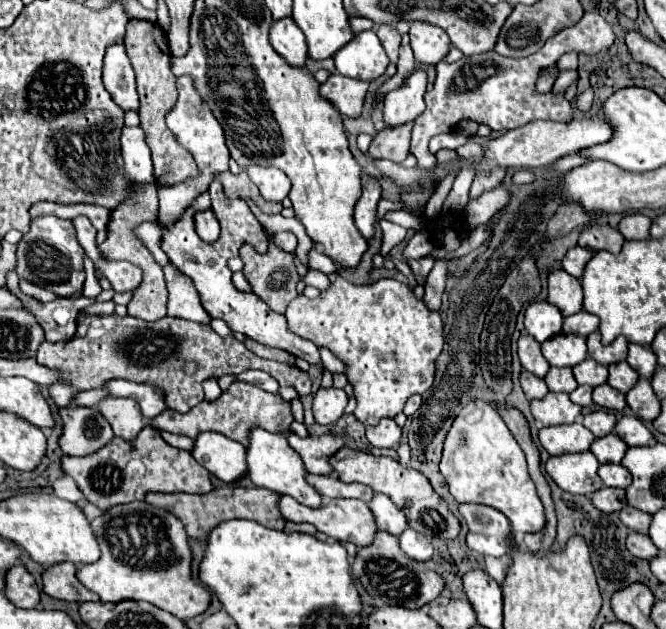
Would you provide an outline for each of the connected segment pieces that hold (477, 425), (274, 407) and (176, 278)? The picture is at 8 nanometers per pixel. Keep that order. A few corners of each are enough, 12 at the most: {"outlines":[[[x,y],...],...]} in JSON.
{"outlines":[[[473,400],[439,468],[459,504],[503,512],[515,534],[547,524],[525,454]],[[233,382],[187,414],[165,410],[155,428],[197,438],[219,432],[249,446],[251,428],[287,434],[279,394]],[[167,264],[167,316],[209,324],[191,280]]]}

